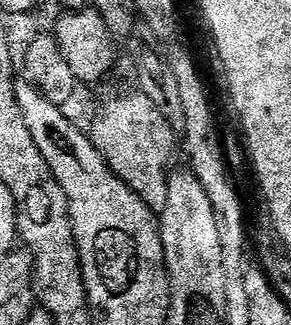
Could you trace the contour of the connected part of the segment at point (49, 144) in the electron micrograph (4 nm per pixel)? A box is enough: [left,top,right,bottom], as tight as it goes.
[16,80,170,307]

